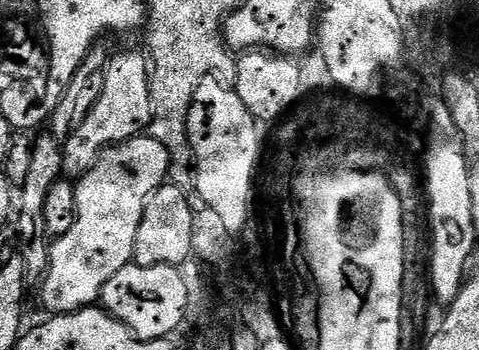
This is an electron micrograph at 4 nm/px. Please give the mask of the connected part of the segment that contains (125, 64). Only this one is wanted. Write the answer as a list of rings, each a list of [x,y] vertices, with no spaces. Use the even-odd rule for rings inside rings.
[[[144,51],[121,52],[118,56],[116,53],[110,59],[107,83],[103,86],[103,94],[99,94],[99,102],[91,106],[91,114],[87,114],[83,126],[63,141],[61,171],[70,181],[77,182],[86,176],[106,148],[140,137],[148,129],[153,120],[150,79],[151,64]]]

